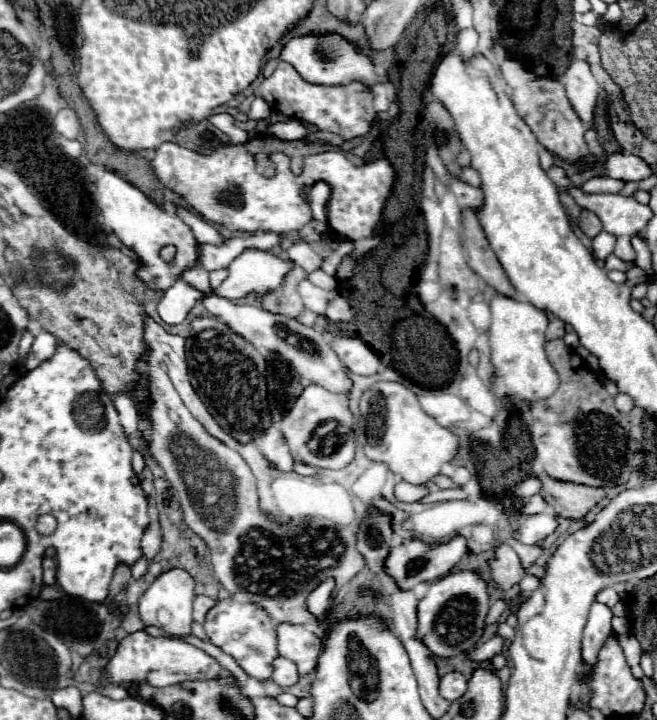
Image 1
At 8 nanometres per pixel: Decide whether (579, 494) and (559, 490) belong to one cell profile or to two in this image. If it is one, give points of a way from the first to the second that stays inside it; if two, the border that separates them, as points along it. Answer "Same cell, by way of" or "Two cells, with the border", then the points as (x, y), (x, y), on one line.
Same cell, by way of (569, 495)

